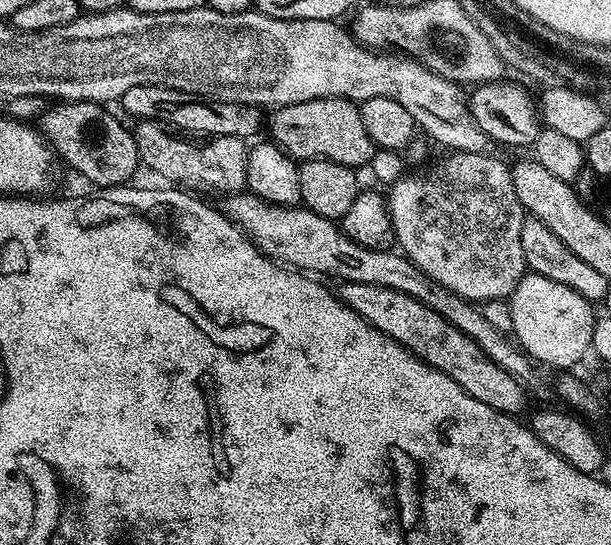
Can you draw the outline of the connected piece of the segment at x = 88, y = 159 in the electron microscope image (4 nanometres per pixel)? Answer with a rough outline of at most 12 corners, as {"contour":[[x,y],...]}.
{"contour":[[61,101],[45,139],[98,190],[141,165],[130,126],[96,101]]}

